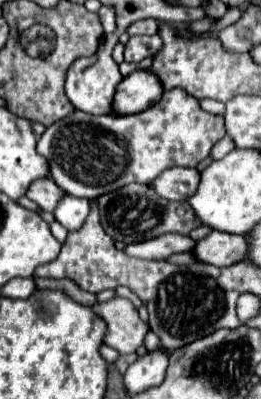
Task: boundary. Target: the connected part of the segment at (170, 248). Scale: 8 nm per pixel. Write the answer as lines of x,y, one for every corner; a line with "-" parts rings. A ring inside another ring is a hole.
160,235
156,239
148,239
144,243
130,243
124,247
126,255
138,257
138,259
156,259
156,261
166,261
174,253
186,253
192,251
196,245
194,239
186,235

